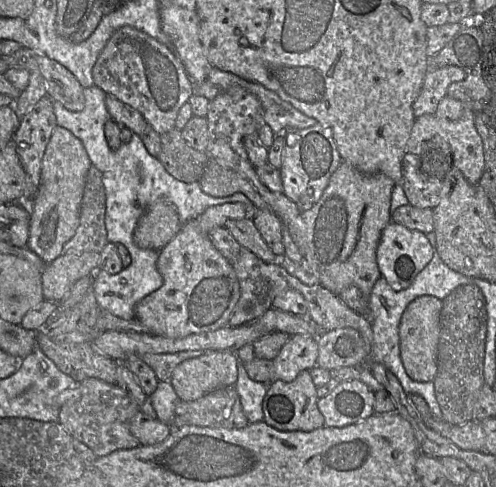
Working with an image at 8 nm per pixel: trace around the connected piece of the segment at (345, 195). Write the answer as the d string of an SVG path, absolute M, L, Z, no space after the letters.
M342 161L331 175L321 198L301 213L304 222L304 265L322 287L339 295L344 289L355 286L369 299L374 284L381 276L377 264L377 248L383 230L392 221L390 206L394 186L394 181L384 174L364 174Z

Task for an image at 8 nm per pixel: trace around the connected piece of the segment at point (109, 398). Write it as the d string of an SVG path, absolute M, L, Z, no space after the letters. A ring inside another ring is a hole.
M88 378L78 384L81 398L59 409L59 423L75 439L87 445L99 458L113 451L132 449L140 445L130 432L130 421L140 412L140 406L117 384Z

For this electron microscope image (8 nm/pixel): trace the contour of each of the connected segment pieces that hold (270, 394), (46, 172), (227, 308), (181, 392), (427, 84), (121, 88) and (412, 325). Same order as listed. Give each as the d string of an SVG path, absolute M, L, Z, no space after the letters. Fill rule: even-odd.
M303 370L295 380L285 382L273 380L267 386L263 399L263 421L279 431L310 432L325 426L324 417L317 407L317 387L312 381L310 370Z
M56 125L42 158L38 190L28 201L30 223L26 247L35 252L46 264L63 254L64 245L76 232L90 166L91 161L81 140L66 128Z
M240 202L208 207L202 214L183 224L179 232L159 250L157 269L163 277L163 284L138 302L134 310L135 319L146 328L147 332L168 338L182 338L227 326L240 298L240 285L231 264L212 244L209 232L213 228L224 227L228 220L240 220L245 217L247 211Z
M215 351L178 364L169 382L180 400L194 401L220 387L234 386L238 357L232 351Z
M456 66L428 70L421 91L413 103L415 117L433 113L440 101L447 96L450 84L465 79L465 72Z
M123 26L112 34L97 57L92 68L92 77L94 86L139 111L159 135L176 129L175 120L180 108L194 94L193 83L171 47L131 26Z
M423 295L413 300L402 315L399 327L400 355L407 374L415 381L433 382L436 376L441 310L442 300Z

